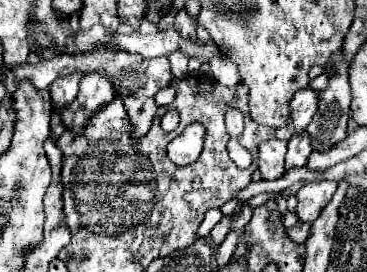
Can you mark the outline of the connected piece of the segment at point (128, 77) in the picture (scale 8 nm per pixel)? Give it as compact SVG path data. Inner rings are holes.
M101 45L97 47L93 53L89 55L57 55L49 61L37 61L35 63L35 77L31 77L31 83L35 85L35 89L47 89L57 77L61 75L71 75L73 71L101 71L111 75L113 85L117 89L117 95L127 99L133 99L133 109L127 109L131 115L131 123L135 125L135 137L141 137L143 133L147 133L147 129L151 127L151 121L155 117L157 105L155 105L155 93L159 89L163 89L163 79L165 79L165 87L167 81L173 79L171 69L169 69L169 59L167 57L157 57L157 59L145 59L139 55L129 55L125 51L117 51L109 45Z

